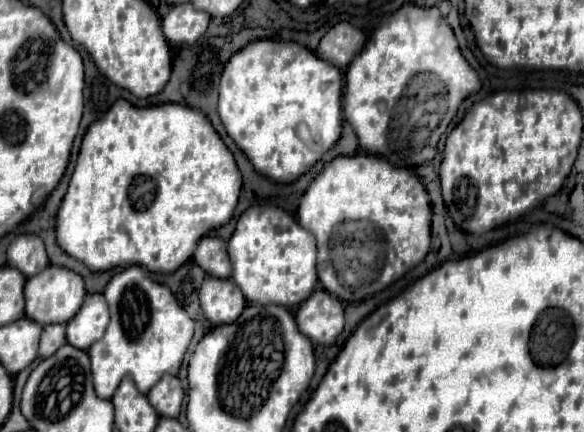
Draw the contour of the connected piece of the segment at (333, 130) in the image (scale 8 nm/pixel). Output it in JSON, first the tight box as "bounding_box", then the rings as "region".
{"bounding_box":[219,40,343,184],"region":[[[257,40],[231,56],[219,82],[219,118],[229,138],[241,148],[255,170],[273,182],[291,184],[303,176],[341,138],[343,76],[339,68],[319,60],[311,50],[295,42]]]}

